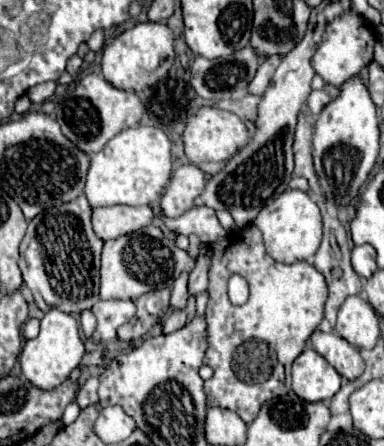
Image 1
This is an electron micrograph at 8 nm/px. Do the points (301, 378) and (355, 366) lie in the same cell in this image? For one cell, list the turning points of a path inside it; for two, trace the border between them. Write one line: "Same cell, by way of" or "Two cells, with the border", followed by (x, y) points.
Two cells, with the border (308, 346), (311, 346), (334, 366), (338, 374), (343, 376), (344, 380)

